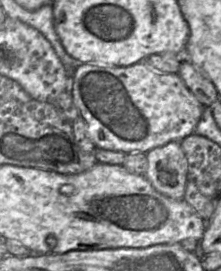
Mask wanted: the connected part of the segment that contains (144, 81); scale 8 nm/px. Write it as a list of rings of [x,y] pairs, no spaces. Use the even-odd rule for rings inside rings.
[[[145,61],[136,63],[130,66],[98,66],[90,63],[80,63],[74,68],[70,76],[70,93],[73,98],[75,106],[78,108],[80,116],[85,120],[87,124],[87,132],[94,143],[95,147],[110,150],[119,151],[124,154],[132,153],[147,153],[148,151],[163,146],[172,141],[180,142],[187,136],[194,133],[196,125],[198,124],[205,106],[203,106],[197,98],[187,88],[178,73],[161,73],[151,67],[149,67]]]

